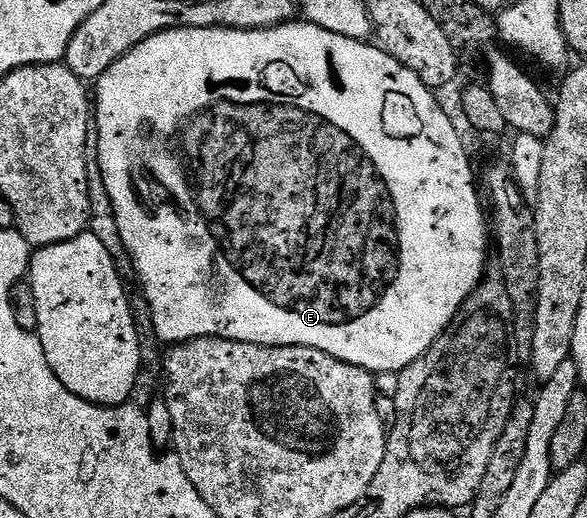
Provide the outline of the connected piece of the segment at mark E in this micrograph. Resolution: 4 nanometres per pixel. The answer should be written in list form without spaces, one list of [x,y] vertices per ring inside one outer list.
[[[292,21],[276,27],[261,27],[252,31],[239,31],[236,27],[173,27],[162,31],[145,41],[141,41],[129,53],[122,55],[93,87],[93,126],[99,134],[97,150],[100,157],[100,171],[104,175],[105,189],[112,201],[121,238],[125,249],[131,254],[138,275],[138,286],[143,286],[143,299],[150,306],[153,322],[162,342],[167,345],[187,343],[190,339],[222,337],[236,339],[242,343],[257,343],[262,347],[316,347],[351,365],[364,367],[372,373],[405,370],[413,361],[417,361],[443,335],[443,330],[455,320],[455,314],[461,305],[475,292],[475,286],[483,280],[488,270],[487,233],[489,237],[489,219],[483,216],[483,203],[479,200],[479,191],[475,188],[475,171],[471,168],[471,159],[467,156],[467,147],[455,128],[455,123],[443,112],[441,104],[435,100],[436,92],[422,83],[406,67],[388,55],[382,47],[372,45],[362,39],[350,39],[319,27],[313,22]]]

